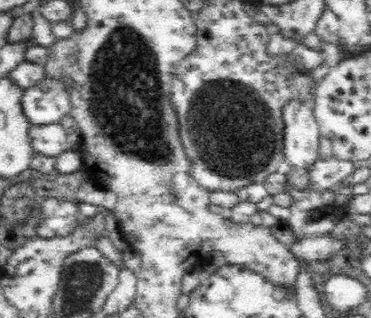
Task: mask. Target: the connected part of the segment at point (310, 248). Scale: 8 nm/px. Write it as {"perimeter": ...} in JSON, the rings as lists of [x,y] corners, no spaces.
{"perimeter":[[[315,231],[313,235],[305,235],[297,244],[289,245],[289,250],[315,261],[329,254],[340,253],[344,248],[342,239],[336,237],[333,231]]]}

